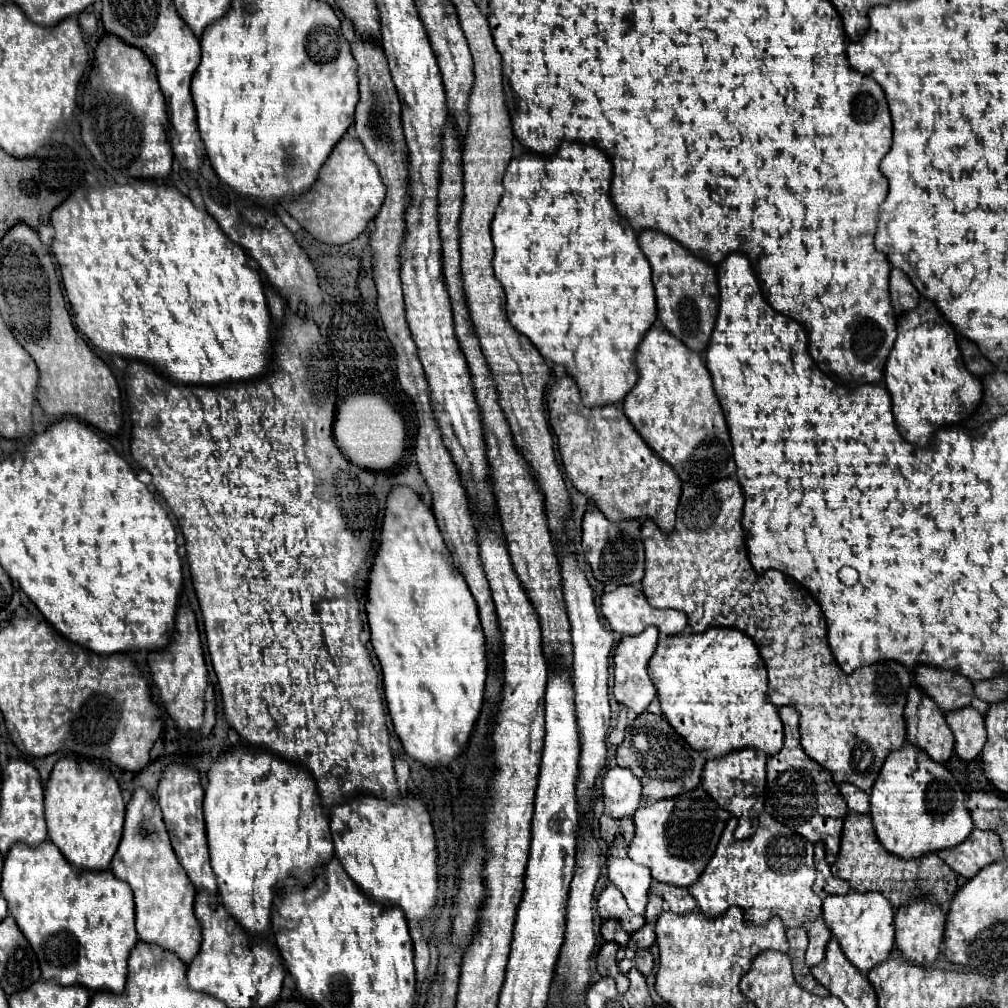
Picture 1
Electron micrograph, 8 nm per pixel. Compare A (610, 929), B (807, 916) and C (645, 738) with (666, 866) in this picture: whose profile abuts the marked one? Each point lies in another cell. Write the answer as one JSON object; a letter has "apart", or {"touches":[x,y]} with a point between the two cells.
{"A":"apart","B":{"touches":[713,853]},"C":{"touches":[674,795]}}

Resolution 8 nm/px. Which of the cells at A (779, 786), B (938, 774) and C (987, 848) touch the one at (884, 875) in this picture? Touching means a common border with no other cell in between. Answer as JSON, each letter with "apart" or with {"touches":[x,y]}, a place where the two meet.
{"A":{"touches":[840,837]},"B":{"touches":[893,852]},"C":{"touches":[946,863]}}

